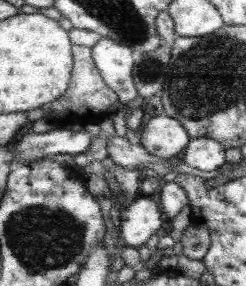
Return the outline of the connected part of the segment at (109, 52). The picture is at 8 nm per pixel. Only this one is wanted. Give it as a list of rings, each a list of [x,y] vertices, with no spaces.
[[[100,37],[91,50],[101,77],[117,93],[117,100],[126,105],[137,95],[131,75],[135,54],[130,47],[104,37]]]

